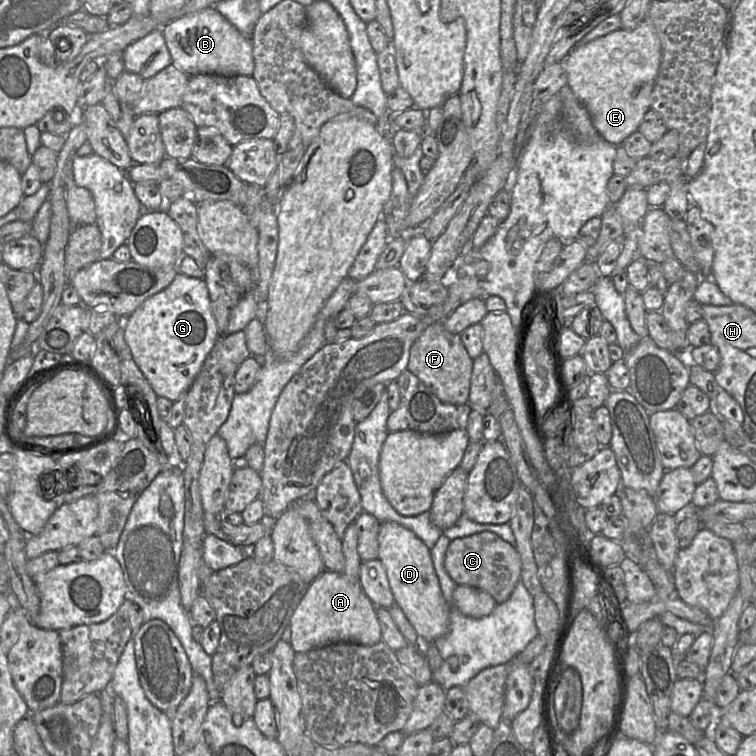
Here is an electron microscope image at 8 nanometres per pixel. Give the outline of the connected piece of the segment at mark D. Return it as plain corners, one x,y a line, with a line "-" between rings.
380,522
378,559
382,562
395,603
403,610
426,644
446,635
450,606
446,602
434,569
430,549
411,530
395,522

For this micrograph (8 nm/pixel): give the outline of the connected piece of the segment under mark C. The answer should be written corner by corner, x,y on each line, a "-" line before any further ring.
490,531
451,540
446,550
444,567
457,585
487,592
498,604
509,599
521,580
521,557
518,551

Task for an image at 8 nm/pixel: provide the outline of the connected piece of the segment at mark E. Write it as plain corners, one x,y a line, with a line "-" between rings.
646,18
634,30
618,29
573,48
559,63
567,73
567,85
587,109
600,136
619,146
638,130
644,115
651,109
661,58
657,30

